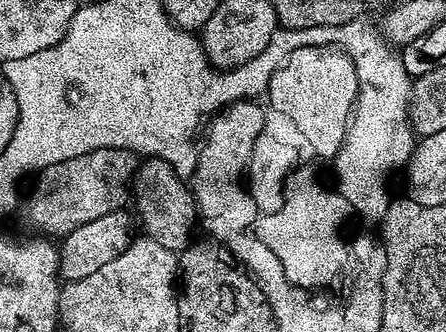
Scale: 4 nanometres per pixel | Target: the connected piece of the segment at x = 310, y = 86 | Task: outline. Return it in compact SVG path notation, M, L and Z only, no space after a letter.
M307 47L298 49L289 57L288 62L274 73L266 92L271 110L288 111L300 127L304 127L304 136L312 139L312 145L324 151L321 160L332 161L341 154L344 134L356 105L358 77L351 59L336 49Z

